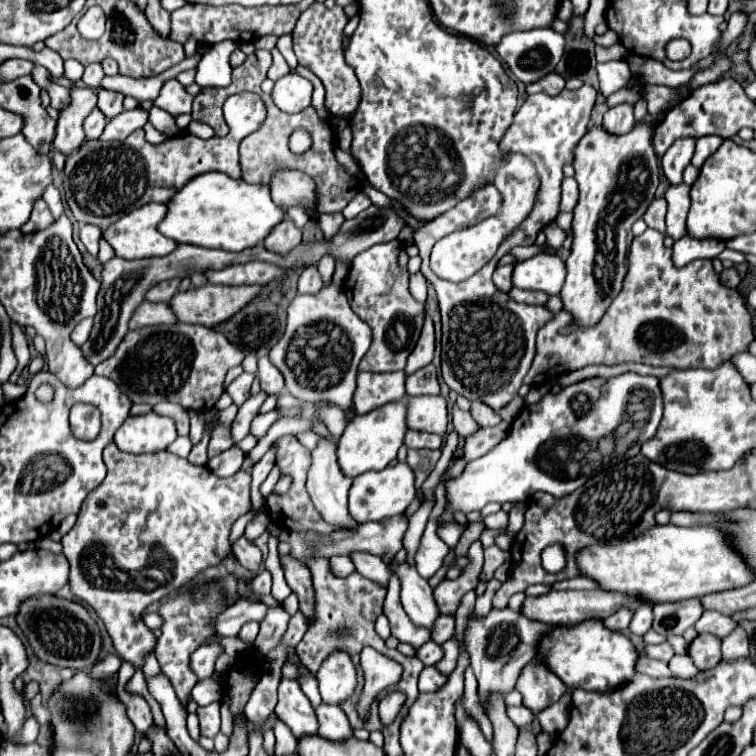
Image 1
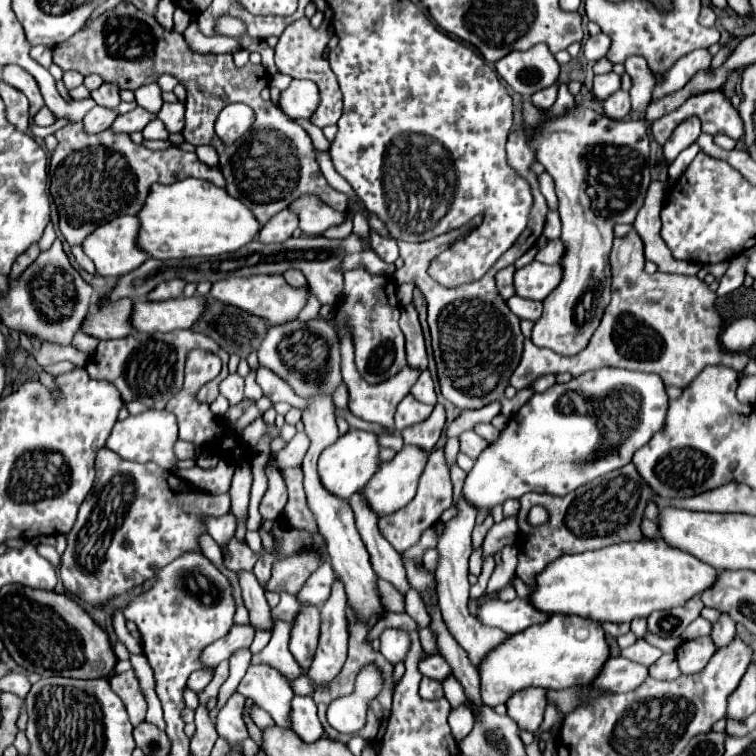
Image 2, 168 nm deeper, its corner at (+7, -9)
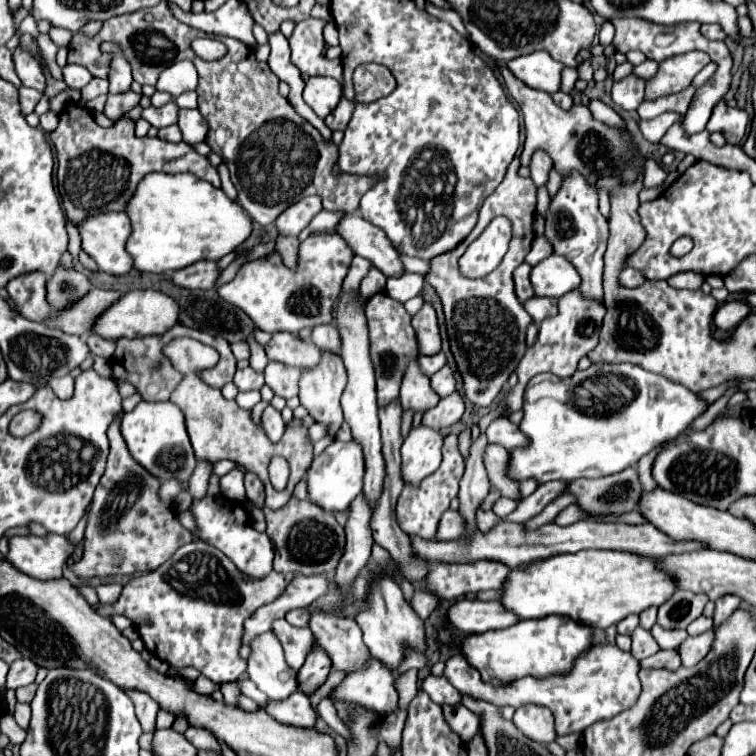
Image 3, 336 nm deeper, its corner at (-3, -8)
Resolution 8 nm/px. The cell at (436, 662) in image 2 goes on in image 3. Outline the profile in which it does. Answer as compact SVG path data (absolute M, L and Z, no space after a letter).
M595 644L589 652L579 656L575 660L571 674L553 676L553 678L549 676L545 680L523 678L507 686L491 686L483 682L479 670L475 670L467 662L467 658L461 658L461 654L455 654L445 662L445 676L461 694L469 694L473 698L487 700L499 708L503 706L519 708L523 704L547 706L555 716L557 736L583 732L587 726L599 720L613 718L615 714L631 708L641 694L639 670L641 670L641 664L639 660L633 658L631 652L623 652L617 646L601 646L601 644Z

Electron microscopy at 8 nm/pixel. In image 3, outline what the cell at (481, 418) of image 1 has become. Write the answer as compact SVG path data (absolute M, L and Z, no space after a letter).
M499 418L499 420L493 420L487 428L487 440L493 442L493 444L499 444L507 450L511 448L517 448L517 446L523 446L527 442L527 438L521 434L521 430L509 422L509 418Z

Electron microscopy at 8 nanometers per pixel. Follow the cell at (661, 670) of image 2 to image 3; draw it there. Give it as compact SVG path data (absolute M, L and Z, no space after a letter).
M661 650L655 656L649 656L641 660L643 668L667 668L667 670L677 670L681 666L681 658L677 650Z

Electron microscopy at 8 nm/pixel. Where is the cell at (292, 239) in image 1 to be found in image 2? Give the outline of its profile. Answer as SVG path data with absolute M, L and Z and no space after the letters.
M279 211L269 223L265 223L259 231L259 241L261 243L283 243L285 239L291 237L291 233L297 229L299 219L293 211Z

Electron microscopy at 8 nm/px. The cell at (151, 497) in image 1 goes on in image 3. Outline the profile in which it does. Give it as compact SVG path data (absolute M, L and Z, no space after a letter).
M119 418L109 426L107 436L111 442L111 454L91 502L83 540L83 558L71 564L71 570L83 580L95 576L153 572L169 560L179 546L193 542L193 534L177 520L173 504L159 498L159 478L147 474L147 470L131 458L119 432Z

